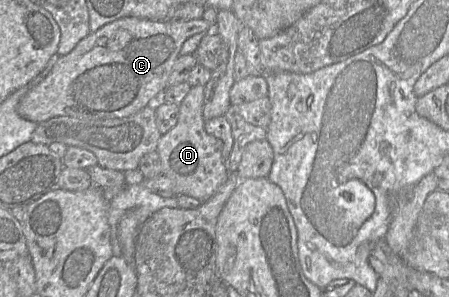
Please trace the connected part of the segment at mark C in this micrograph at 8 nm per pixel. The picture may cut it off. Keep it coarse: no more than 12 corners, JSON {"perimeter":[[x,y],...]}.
{"perimeter":[[123,17],[60,56],[18,114],[154,105],[204,19]]}

